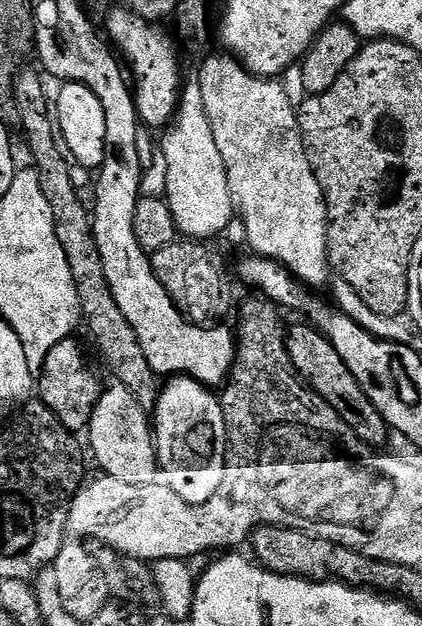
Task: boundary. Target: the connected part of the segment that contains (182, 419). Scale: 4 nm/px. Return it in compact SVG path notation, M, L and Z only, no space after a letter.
M176 375L160 393L160 402L154 409L154 437L161 450L168 449L168 457L172 460L172 469L176 472L174 481L176 493L182 495L191 505L205 505L222 487L224 468L228 466L228 424L224 418L224 407L219 396L216 397L209 386L193 377Z

